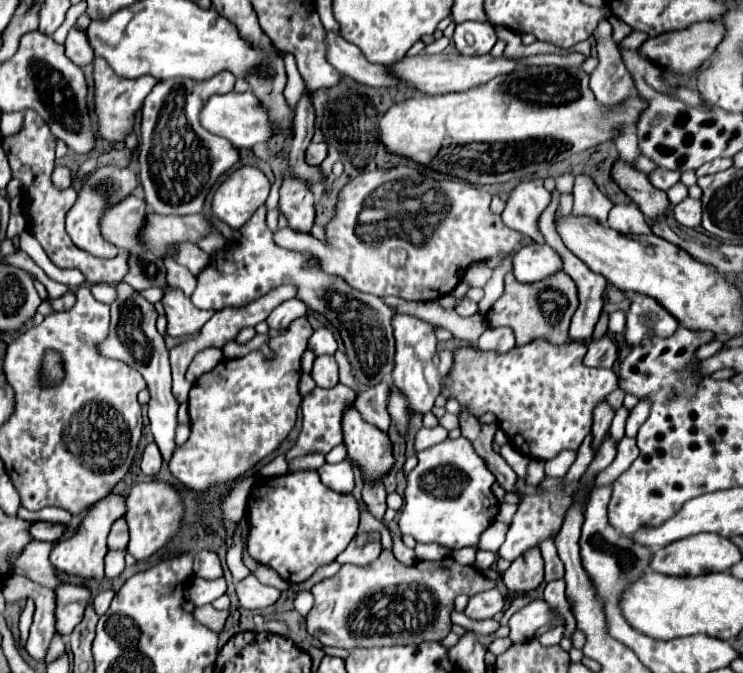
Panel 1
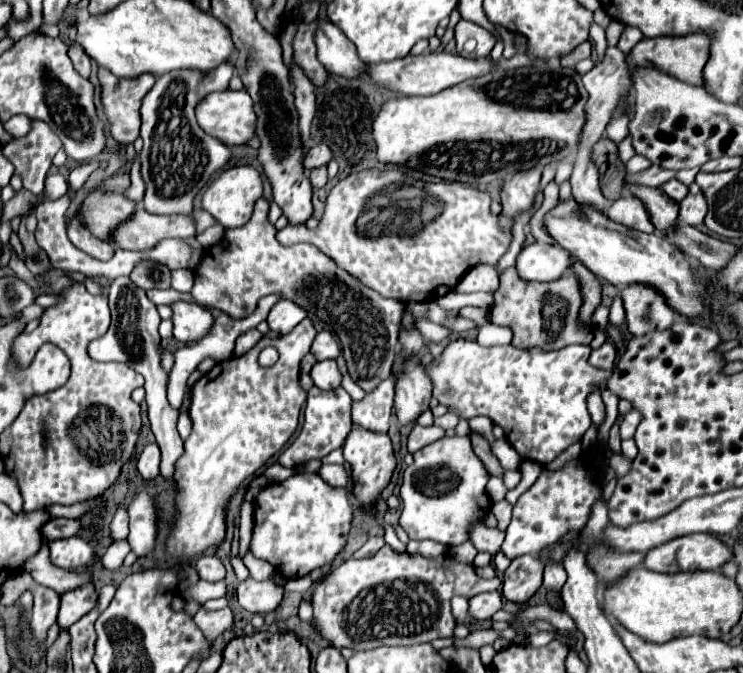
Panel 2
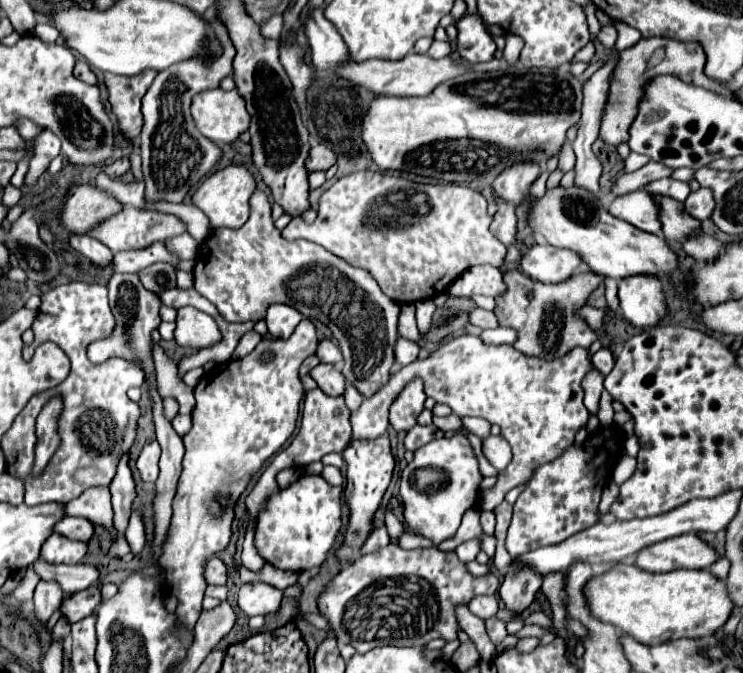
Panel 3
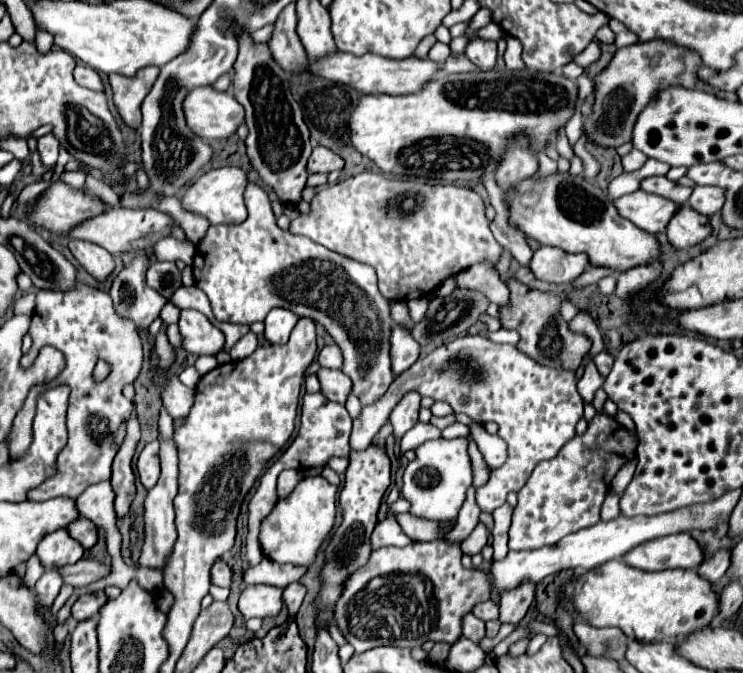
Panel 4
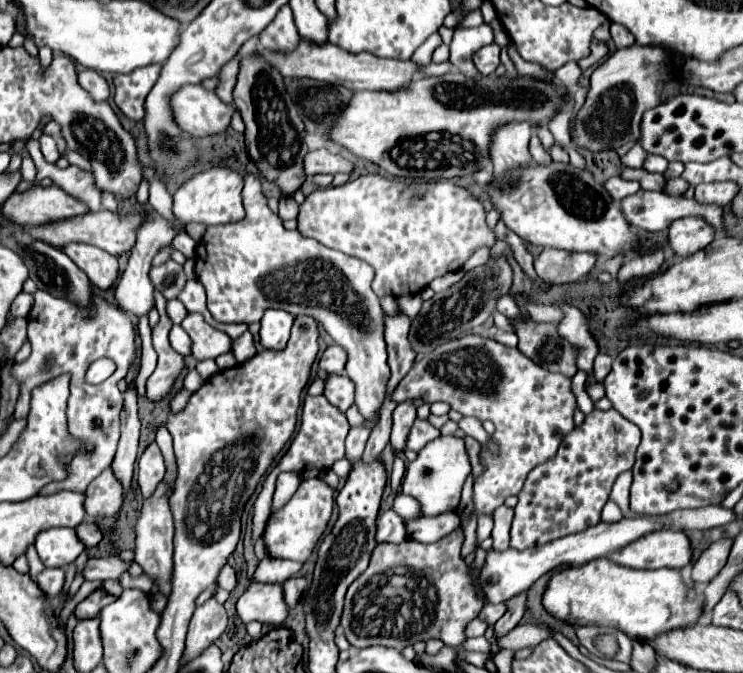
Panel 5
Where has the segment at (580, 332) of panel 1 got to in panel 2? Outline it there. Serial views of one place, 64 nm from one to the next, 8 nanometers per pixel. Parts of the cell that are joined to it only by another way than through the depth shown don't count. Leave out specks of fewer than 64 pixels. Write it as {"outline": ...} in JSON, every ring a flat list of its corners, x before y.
{"outline":[[574,260,574,270,578,272,578,276,582,276,582,294,584,294,584,304,582,304,582,314,580,314,580,322,590,326,590,316,596,310,596,306,600,304,600,282,594,274,590,274,578,260]]}

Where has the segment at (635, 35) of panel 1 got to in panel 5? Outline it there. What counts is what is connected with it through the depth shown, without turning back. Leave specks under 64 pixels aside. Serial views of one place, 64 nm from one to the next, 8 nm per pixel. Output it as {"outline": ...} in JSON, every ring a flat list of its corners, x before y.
{"outline":[[612,22,610,34,612,34,612,40,614,40,616,48,628,48,628,46,632,46,632,34,630,34,628,28,624,28,622,24]]}

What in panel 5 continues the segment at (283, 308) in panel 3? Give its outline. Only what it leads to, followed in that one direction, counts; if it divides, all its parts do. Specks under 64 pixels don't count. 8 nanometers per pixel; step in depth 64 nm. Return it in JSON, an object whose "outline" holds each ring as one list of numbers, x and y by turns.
{"outline":[[268,308,260,320,260,344,266,350,284,350,290,338,294,316,282,310]]}

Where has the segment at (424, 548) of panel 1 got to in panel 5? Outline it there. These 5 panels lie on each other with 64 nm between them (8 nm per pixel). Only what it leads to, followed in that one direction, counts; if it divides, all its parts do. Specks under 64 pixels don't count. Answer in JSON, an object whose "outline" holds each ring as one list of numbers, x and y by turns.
{"outline":[[392,508,386,510,378,518,378,532,376,532,376,542,402,542,406,540,406,524,404,518,398,516]]}

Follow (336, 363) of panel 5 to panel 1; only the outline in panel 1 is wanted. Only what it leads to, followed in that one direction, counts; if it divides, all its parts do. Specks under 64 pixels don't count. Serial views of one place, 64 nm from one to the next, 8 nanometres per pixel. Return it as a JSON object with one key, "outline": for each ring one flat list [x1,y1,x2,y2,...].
{"outline":[[318,328,314,330,314,334,310,336,310,344,308,348,316,354,316,356,332,356,336,352,336,340,334,340,334,334,328,330,328,328]]}

